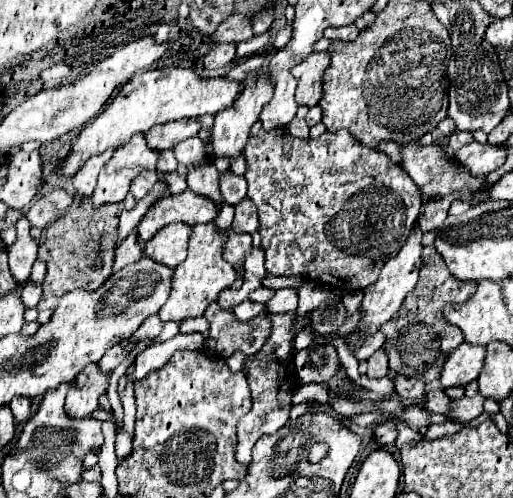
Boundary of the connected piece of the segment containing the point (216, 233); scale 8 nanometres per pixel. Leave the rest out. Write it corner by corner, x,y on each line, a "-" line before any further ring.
205,223
205,225
195,225
191,229
191,239
189,239
189,253
187,259
175,267
173,273
173,285
171,285
171,295
163,309
159,311
161,321
183,321
187,317
201,317
205,309
215,301
215,297
233,285
237,279
237,271
227,265
223,259
223,245
227,241
227,235
215,227
215,223

